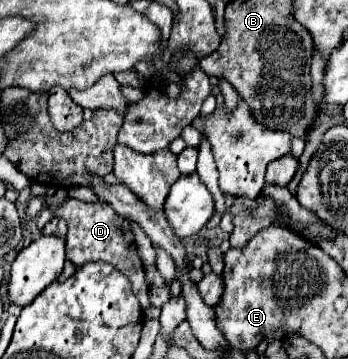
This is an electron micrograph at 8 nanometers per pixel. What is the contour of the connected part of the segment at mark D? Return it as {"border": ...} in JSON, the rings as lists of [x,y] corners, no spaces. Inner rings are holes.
{"border":[[[68,198],[68,202],[54,210],[54,216],[64,218],[68,222],[68,234],[66,234],[66,256],[74,266],[84,266],[92,260],[104,260],[118,268],[132,284],[132,290],[136,298],[140,300],[142,308],[148,308],[148,284],[144,278],[142,260],[138,256],[138,250],[134,246],[134,236],[130,232],[128,220],[122,216],[116,216],[112,208],[102,204],[86,204],[74,198]]]}

